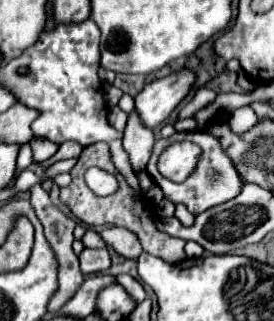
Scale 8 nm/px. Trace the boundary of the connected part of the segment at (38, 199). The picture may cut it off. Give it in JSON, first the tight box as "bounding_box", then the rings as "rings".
{"bounding_box":[31,184,83,286],"rings":[[[35,184],[31,188],[31,206],[35,208],[35,214],[45,230],[45,238],[53,246],[55,256],[59,260],[59,286],[71,286],[71,280],[83,280],[83,274],[77,270],[77,254],[71,248],[75,220],[63,214],[49,200],[49,194],[41,188],[41,184]]]}

